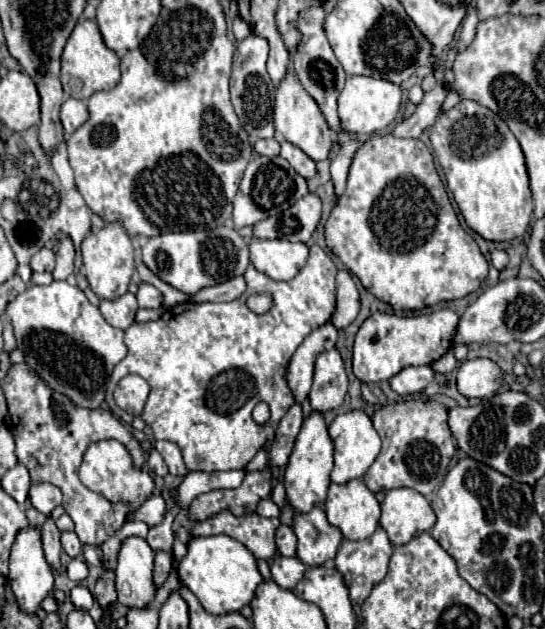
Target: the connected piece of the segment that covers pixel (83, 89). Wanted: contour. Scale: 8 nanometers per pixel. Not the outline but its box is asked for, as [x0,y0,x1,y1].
[61,20,121,100]

